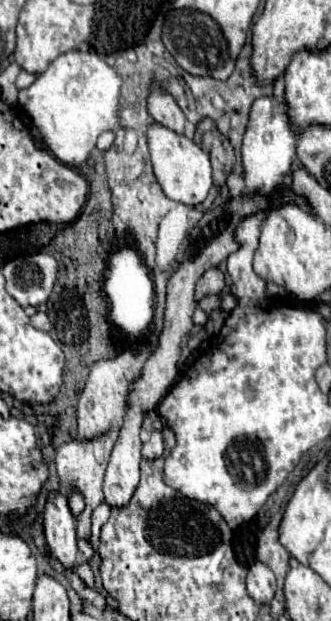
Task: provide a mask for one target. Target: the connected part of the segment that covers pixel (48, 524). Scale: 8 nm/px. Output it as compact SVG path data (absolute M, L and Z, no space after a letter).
M51 491L43 511L43 527L47 545L53 557L65 567L77 565L77 539L75 539L75 517L69 509L67 495L63 491Z

